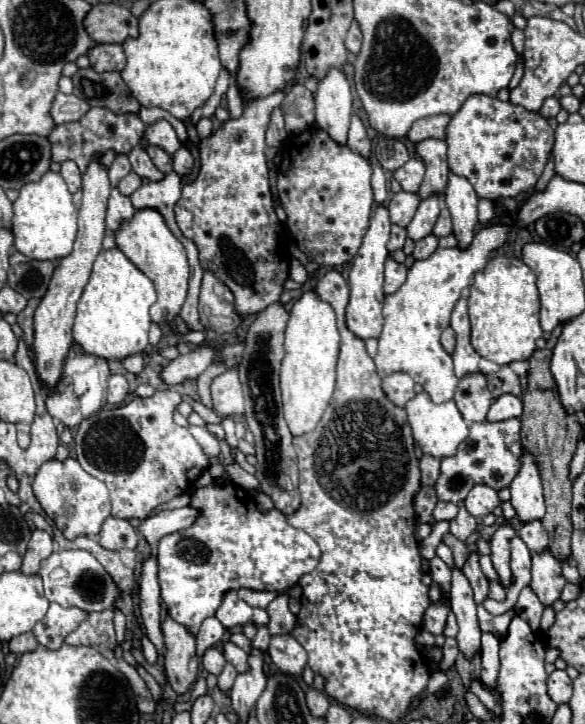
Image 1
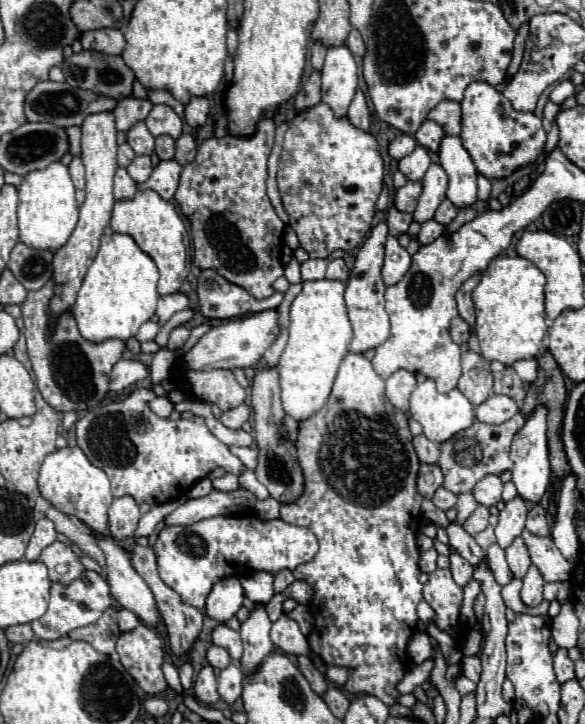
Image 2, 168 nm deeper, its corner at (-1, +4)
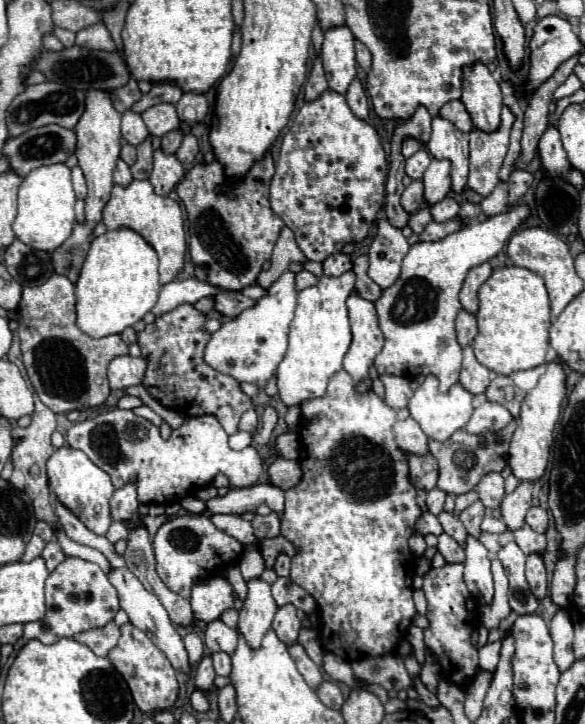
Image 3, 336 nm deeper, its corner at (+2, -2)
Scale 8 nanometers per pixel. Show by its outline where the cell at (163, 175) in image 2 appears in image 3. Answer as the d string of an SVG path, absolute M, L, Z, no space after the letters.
M155 150L155 164L153 172L149 176L149 182L153 184L153 190L157 196L167 196L177 182L183 178L183 166L175 156L167 156L161 150Z

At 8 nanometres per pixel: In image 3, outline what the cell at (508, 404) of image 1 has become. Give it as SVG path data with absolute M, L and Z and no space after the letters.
M487 400L473 410L473 416L471 416L469 424L465 426L465 430L469 430L469 434L497 432L497 430L505 428L511 420L513 420L513 416L509 414L509 410L505 406Z

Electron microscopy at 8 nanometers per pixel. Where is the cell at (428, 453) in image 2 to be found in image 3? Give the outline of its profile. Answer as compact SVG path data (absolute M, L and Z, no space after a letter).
M413 418L395 422L393 434L395 434L397 446L401 446L401 450L405 450L409 454L417 454L417 456L425 456L429 452L429 448L427 448L429 438L423 434L423 430L417 426L417 422L413 422Z

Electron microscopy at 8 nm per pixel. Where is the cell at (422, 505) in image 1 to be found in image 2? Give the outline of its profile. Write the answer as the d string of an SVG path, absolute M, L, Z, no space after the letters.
M420 464L418 472L418 492L432 498L434 492L442 486L442 472L436 464Z

